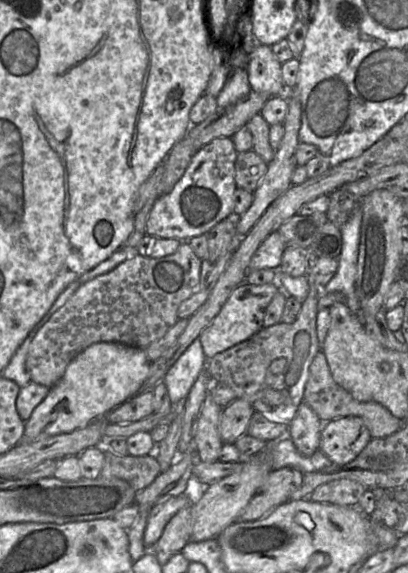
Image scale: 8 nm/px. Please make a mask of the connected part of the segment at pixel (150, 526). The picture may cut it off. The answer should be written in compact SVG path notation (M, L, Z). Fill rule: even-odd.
M184 493L171 497L166 501L152 506L147 517L144 532L144 545L150 551L160 539L168 522L184 507L191 504L191 500Z

